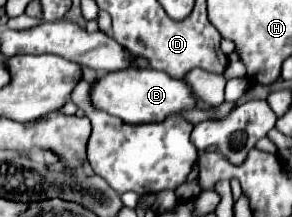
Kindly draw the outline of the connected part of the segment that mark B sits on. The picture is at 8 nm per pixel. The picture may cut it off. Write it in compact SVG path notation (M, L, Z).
M123 68L107 72L95 80L95 84L89 90L89 98L93 108L117 116L129 124L157 122L169 114L177 114L181 110L195 106L195 96L183 80L171 78L165 72L153 68Z

